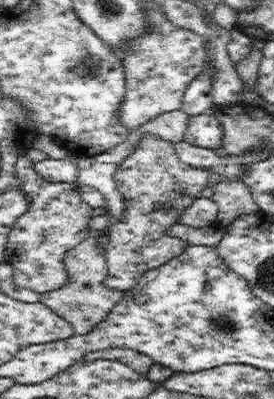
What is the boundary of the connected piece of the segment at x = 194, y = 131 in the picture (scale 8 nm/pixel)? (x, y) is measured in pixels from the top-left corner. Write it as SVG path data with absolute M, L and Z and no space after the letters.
M209 113L190 117L185 139L198 147L216 149L221 146L224 130L220 121Z

